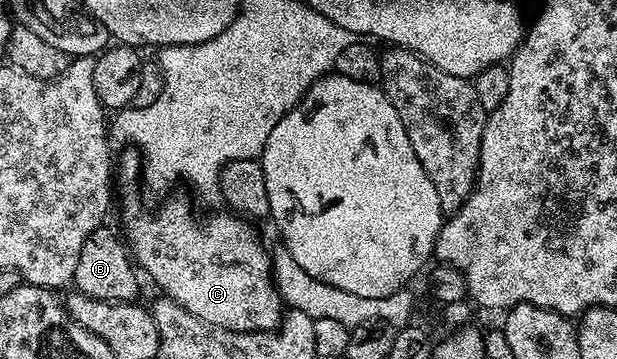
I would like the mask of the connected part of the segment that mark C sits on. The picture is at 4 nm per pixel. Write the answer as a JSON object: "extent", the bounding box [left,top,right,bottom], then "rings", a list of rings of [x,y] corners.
{"extent":[123,194,282,330],"rings":[[[128,194],[124,198],[124,222],[126,224],[123,233],[126,235],[127,245],[130,247],[131,257],[134,259],[135,265],[141,271],[144,270],[161,286],[163,293],[169,298],[173,298],[182,308],[186,308],[194,316],[198,316],[202,320],[206,320],[215,326],[221,326],[227,330],[275,330],[282,321],[282,299],[279,290],[276,289],[276,283],[272,276],[272,259],[269,251],[264,251],[264,246],[260,243],[260,238],[256,235],[256,230],[249,219],[241,216],[233,216],[231,213],[223,212],[224,214],[212,214],[209,218],[195,218],[192,215],[192,206],[184,198],[172,198],[165,206],[160,206],[151,214],[148,210],[143,210],[139,206],[140,202],[134,195]]]}

